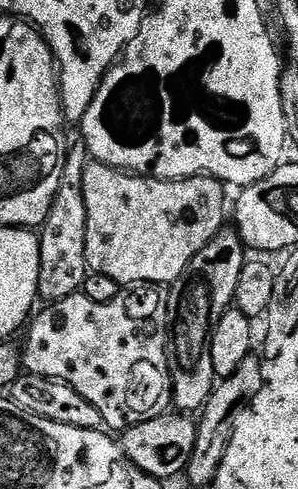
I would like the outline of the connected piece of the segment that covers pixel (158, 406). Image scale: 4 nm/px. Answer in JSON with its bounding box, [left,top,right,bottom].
[22,288,174,432]

